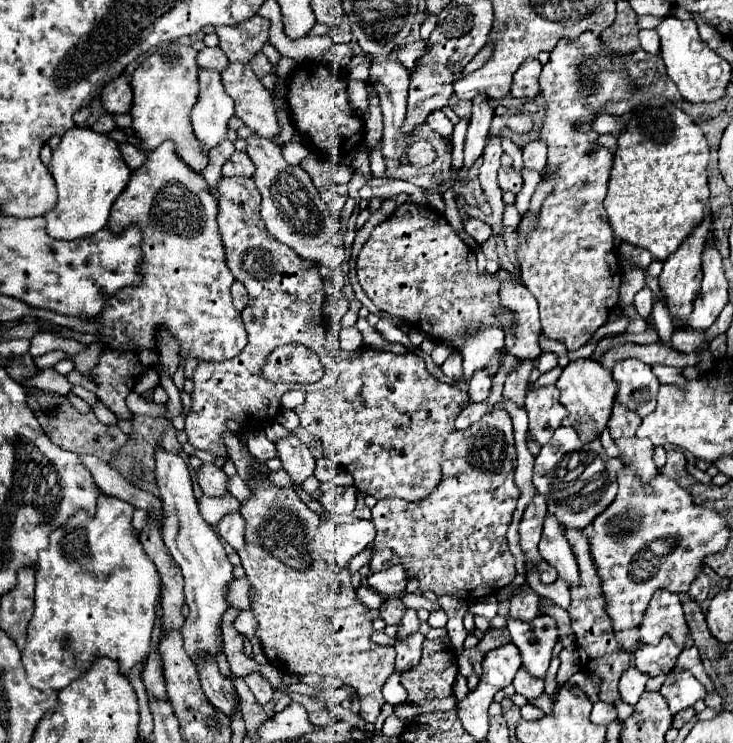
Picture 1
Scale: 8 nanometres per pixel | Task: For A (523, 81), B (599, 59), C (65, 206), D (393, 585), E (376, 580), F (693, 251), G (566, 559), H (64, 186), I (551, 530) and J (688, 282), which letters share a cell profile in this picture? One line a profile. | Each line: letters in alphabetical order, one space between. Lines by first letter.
A
B
C H
D E
F J
G I

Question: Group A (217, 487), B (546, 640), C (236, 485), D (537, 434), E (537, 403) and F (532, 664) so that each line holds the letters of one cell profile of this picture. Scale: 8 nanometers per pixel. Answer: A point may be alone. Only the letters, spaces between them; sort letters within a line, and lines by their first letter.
A
B F
C
D E

